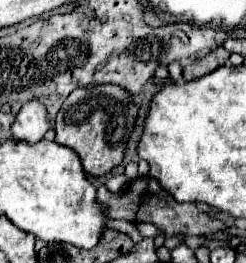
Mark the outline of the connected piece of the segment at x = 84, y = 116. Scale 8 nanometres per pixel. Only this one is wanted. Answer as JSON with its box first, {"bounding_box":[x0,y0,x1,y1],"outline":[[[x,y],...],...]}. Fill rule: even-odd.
{"bounding_box":[56,85,138,177],"outline":[[[98,85],[98,87],[78,87],[74,89],[56,117],[56,143],[70,147],[78,153],[82,169],[88,175],[100,177],[110,173],[122,163],[126,141],[134,129],[138,107],[132,97],[118,85]]]}

